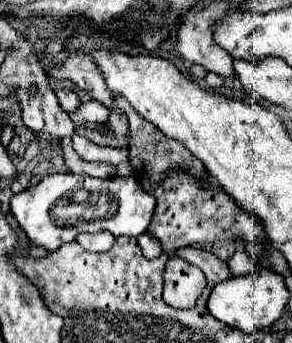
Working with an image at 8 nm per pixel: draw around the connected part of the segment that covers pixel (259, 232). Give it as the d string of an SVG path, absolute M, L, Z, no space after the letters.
M176 171L168 175L164 185L150 185L148 181L144 181L142 185L158 201L148 233L162 243L162 249L164 253L168 253L168 257L172 257L176 249L186 245L214 243L214 241L224 241L224 239L232 239L234 235L240 235L246 239L248 253L252 255L252 259L262 263L264 229L260 221L250 211L236 205L222 189L214 187L210 191L204 191L192 177L188 177L186 173L176 173Z

